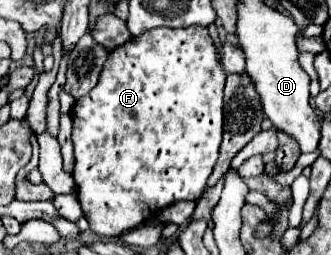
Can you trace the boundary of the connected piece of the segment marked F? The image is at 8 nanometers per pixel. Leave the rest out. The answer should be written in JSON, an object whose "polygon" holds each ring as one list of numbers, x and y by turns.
{"polygon":[[190,26,190,28,154,28,148,34,136,36,126,46,120,46,110,52,110,58,106,60,106,66,102,68,98,84,76,104,72,106,72,120,74,120,74,130,72,130,72,142,74,142,74,182,76,182,76,192,78,200,84,210,84,218,90,224,90,230,102,238,118,238,124,230,138,228,158,216,158,212,166,206,172,206,174,202,180,200,198,200,202,192,206,190,206,182,214,170,214,164,218,160,218,150,222,142,222,102,224,102,224,82,226,82,226,72,222,70,222,64,216,58,216,48,212,38,208,36,208,30,202,30,200,26]]}

